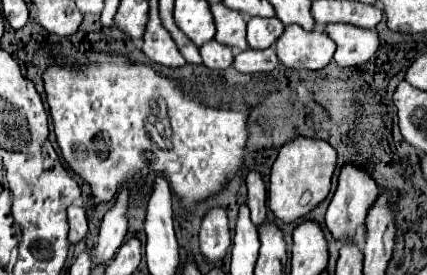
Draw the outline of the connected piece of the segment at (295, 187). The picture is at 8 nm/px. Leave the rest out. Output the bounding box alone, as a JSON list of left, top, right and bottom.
[269,137,337,223]

